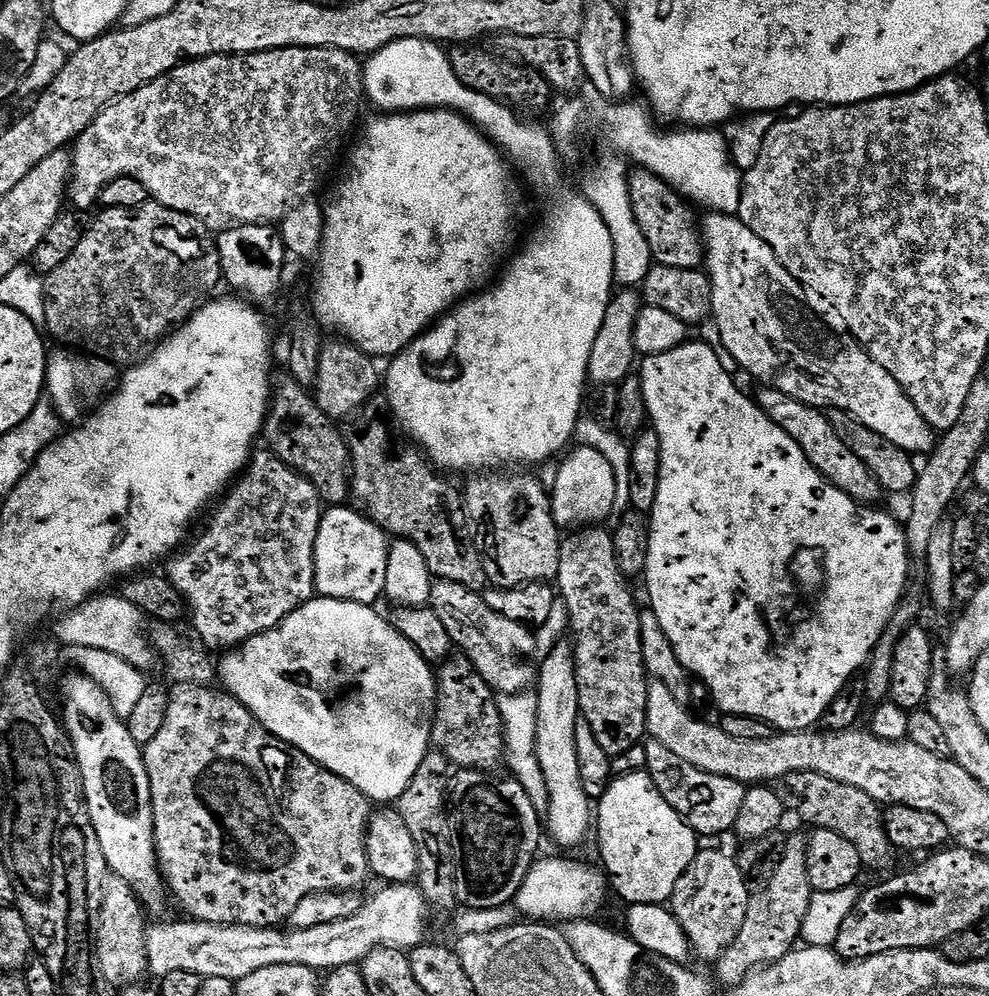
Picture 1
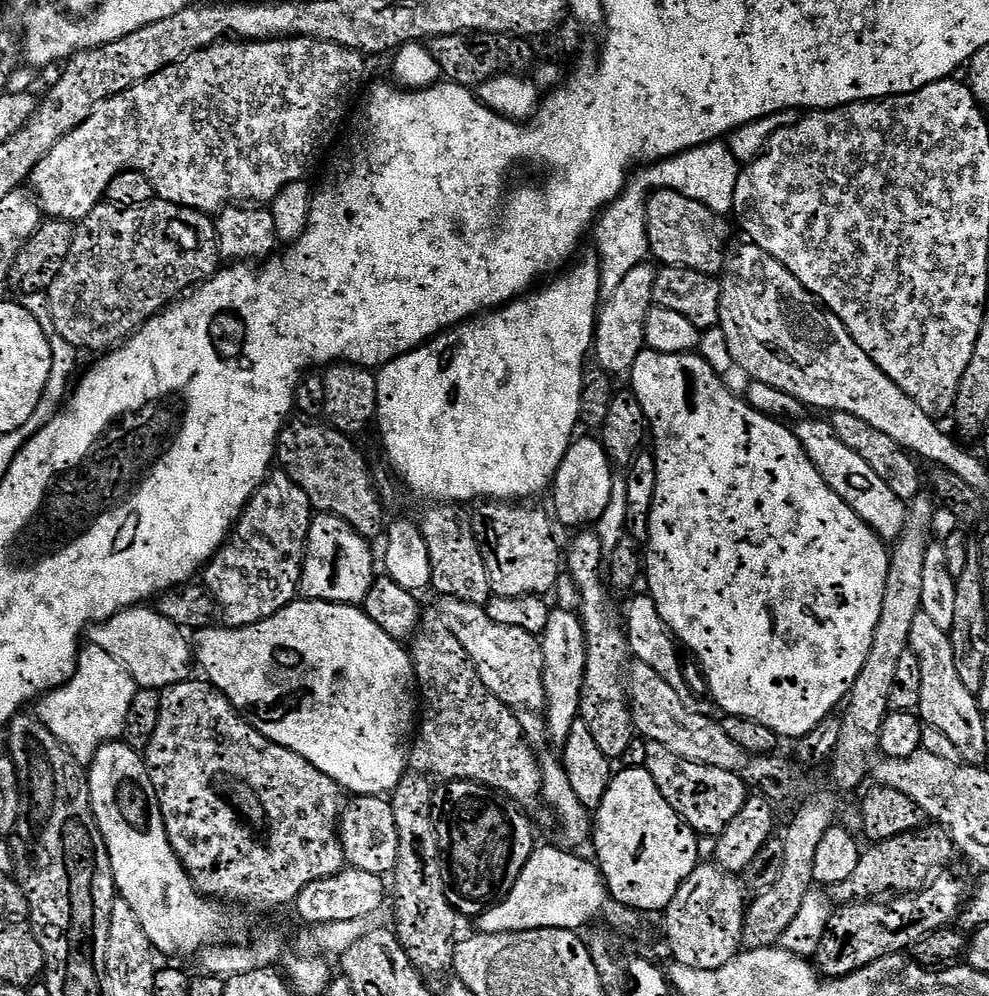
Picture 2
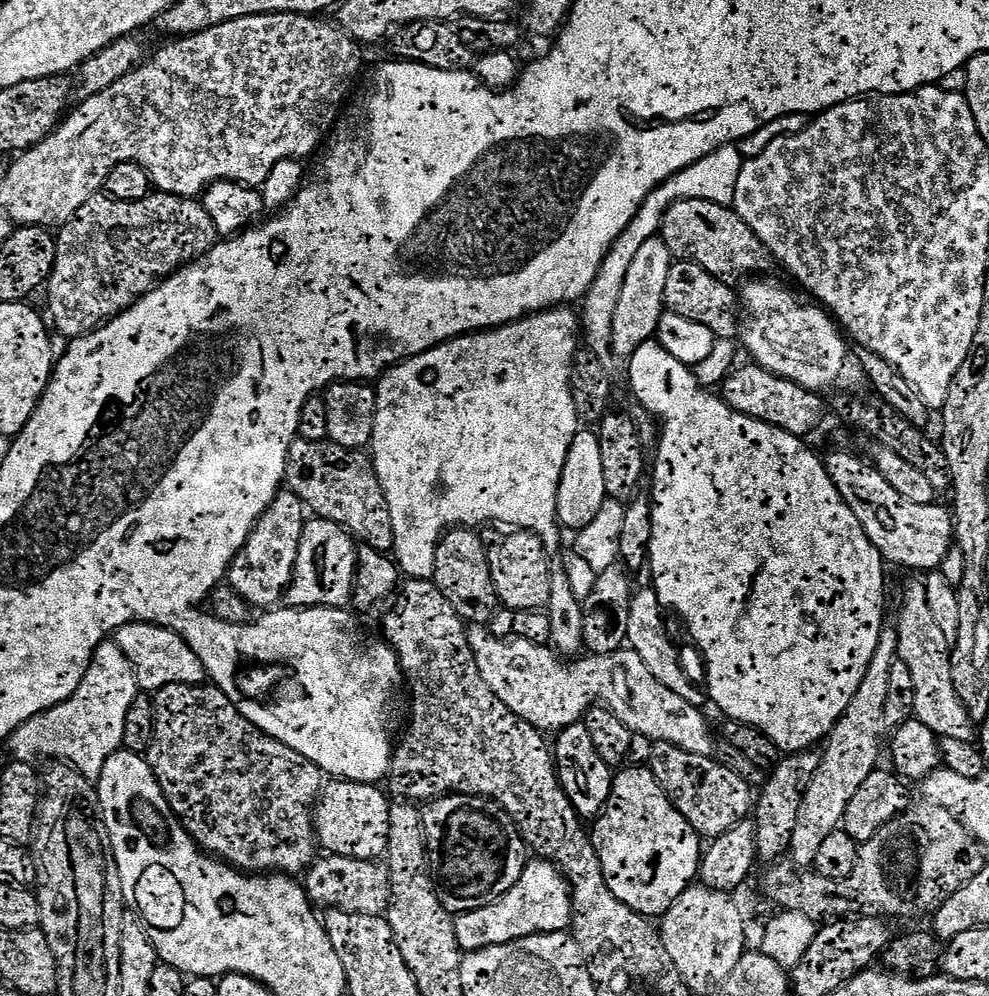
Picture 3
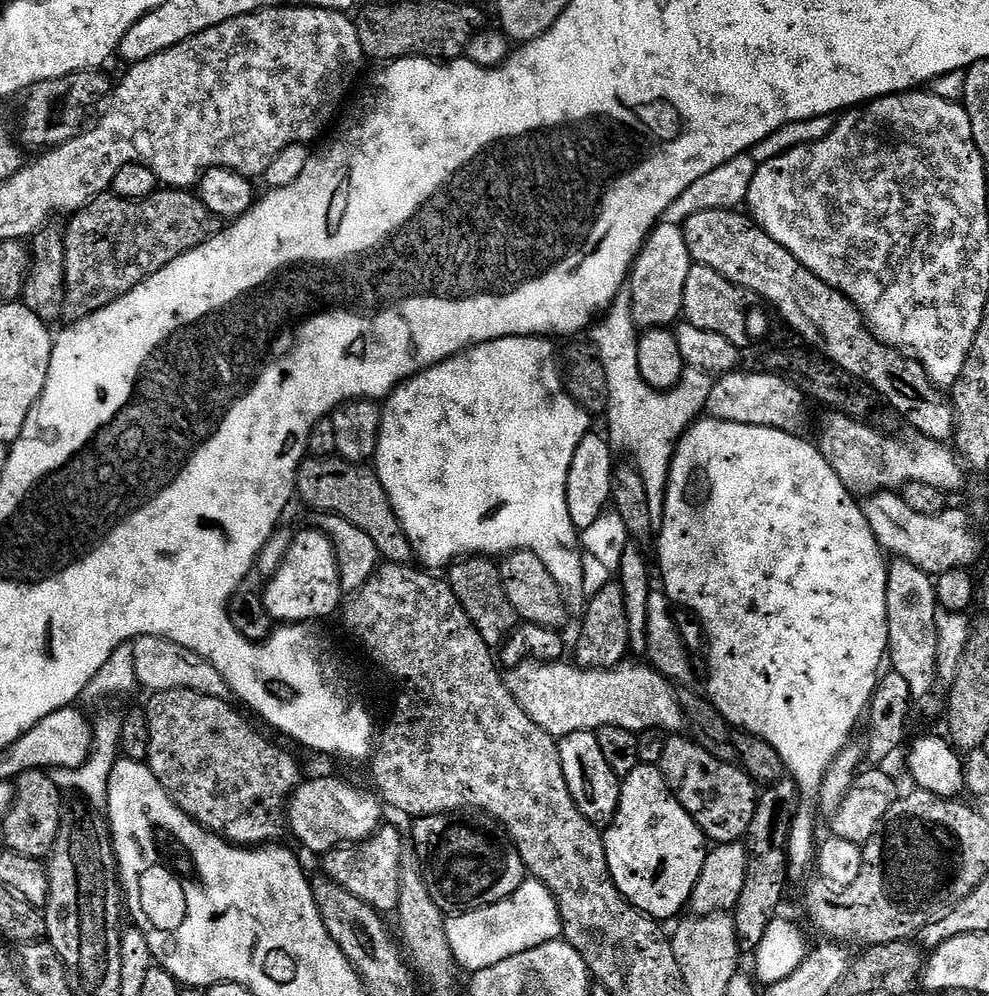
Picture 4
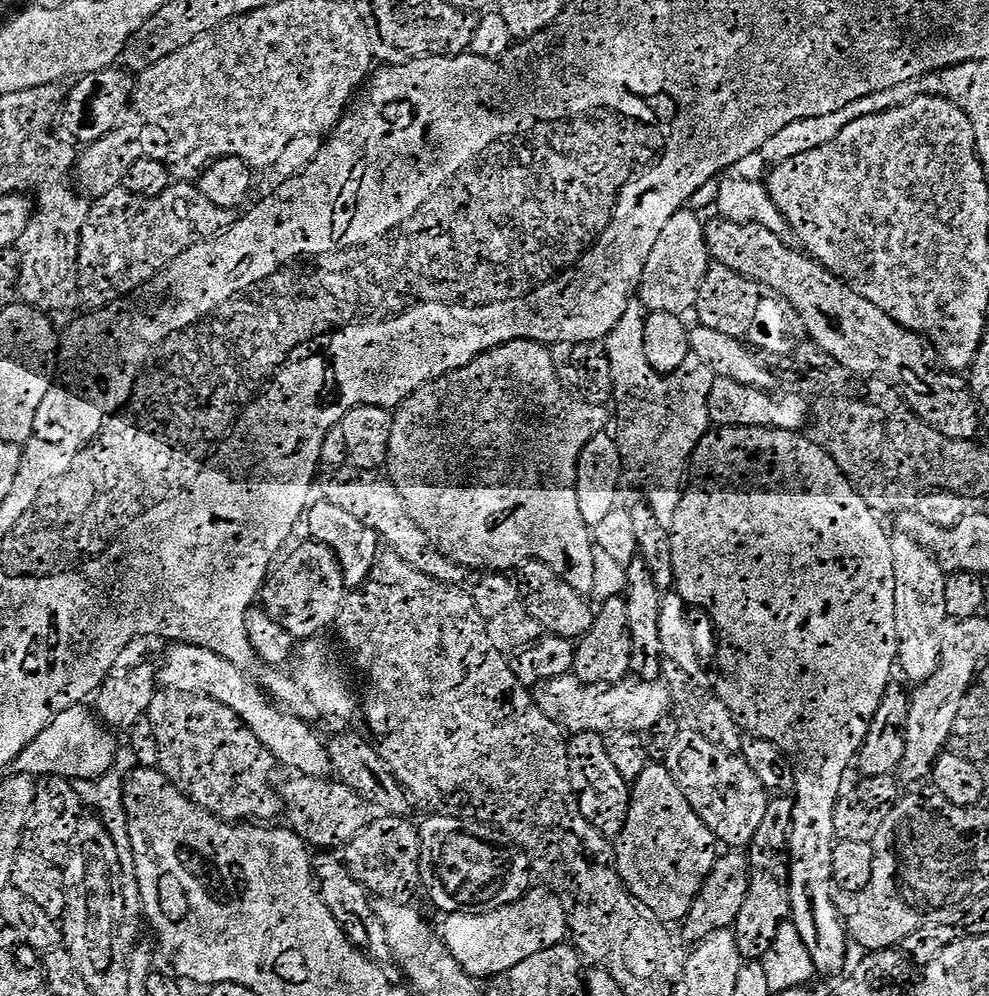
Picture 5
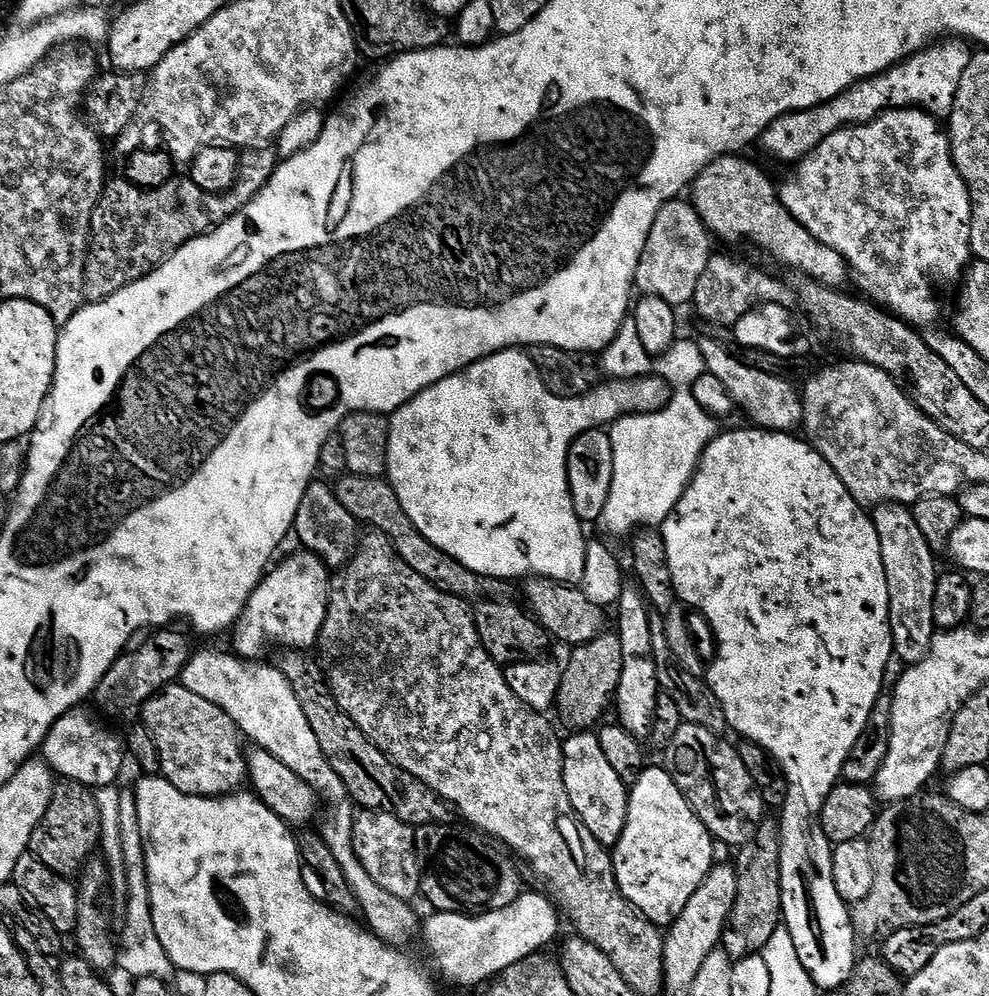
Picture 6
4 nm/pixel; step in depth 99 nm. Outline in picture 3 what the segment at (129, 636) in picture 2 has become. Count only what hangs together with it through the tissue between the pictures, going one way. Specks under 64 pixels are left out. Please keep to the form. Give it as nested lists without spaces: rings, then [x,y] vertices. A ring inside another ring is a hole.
[[[127,624],[114,634],[114,643],[132,667],[136,675],[136,685],[145,693],[155,694],[166,686],[179,684],[204,684],[208,680],[208,672],[202,666],[198,654],[190,650],[190,646],[171,628],[163,628],[157,624]]]

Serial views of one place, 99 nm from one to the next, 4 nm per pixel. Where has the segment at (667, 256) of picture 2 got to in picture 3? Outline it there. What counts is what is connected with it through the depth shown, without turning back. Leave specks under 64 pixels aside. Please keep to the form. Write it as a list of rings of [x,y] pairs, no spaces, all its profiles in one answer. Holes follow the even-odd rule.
[[[677,200],[662,217],[662,239],[668,243],[677,257],[702,266],[710,274],[721,278],[732,276],[751,277],[753,274],[768,274],[774,265],[774,257],[758,234],[742,222],[735,207],[715,204],[709,200]]]

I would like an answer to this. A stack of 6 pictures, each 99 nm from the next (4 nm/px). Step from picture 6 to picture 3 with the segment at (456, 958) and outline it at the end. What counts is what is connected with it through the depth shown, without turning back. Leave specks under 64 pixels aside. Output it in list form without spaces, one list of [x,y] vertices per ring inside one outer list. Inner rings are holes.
[[[539,858],[533,861],[533,864],[530,862],[524,864],[524,872],[518,878],[518,882],[502,899],[496,901],[495,904],[488,904],[484,908],[465,912],[455,917],[456,937],[465,953],[479,952],[502,944],[512,944],[516,940],[523,940],[526,936],[542,936],[546,932],[563,932],[571,925],[572,889],[569,888],[567,880],[555,864]]]

